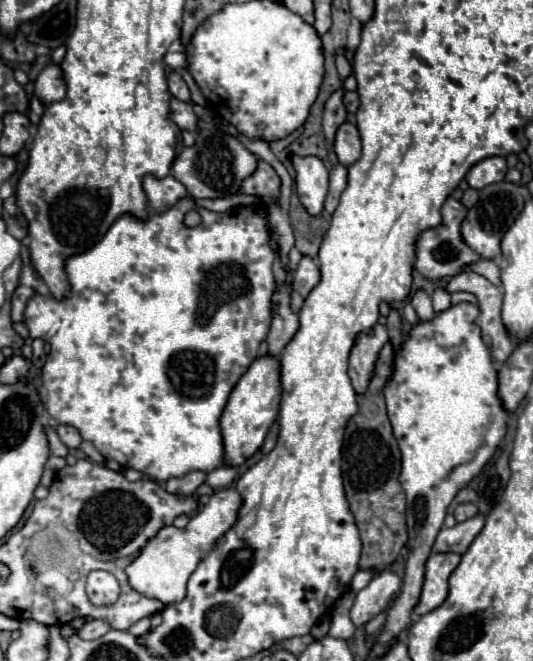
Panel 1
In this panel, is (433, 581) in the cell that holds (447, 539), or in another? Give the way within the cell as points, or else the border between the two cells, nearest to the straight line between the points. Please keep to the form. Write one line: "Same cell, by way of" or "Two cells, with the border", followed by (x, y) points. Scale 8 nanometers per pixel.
Two cells, with the border (433, 551), (437, 551), (440, 553), (454, 552), (459, 553), (461, 556)

